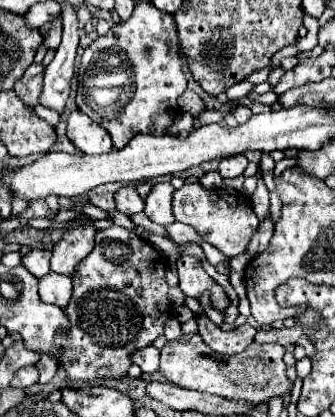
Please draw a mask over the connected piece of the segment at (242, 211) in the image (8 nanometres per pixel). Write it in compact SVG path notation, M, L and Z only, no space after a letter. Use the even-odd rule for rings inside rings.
M183 184L173 192L173 214L179 222L193 226L205 242L215 246L227 258L233 258L245 252L247 242L255 234L259 220L253 212L251 198L243 192L227 192L225 188L207 190L201 184Z

